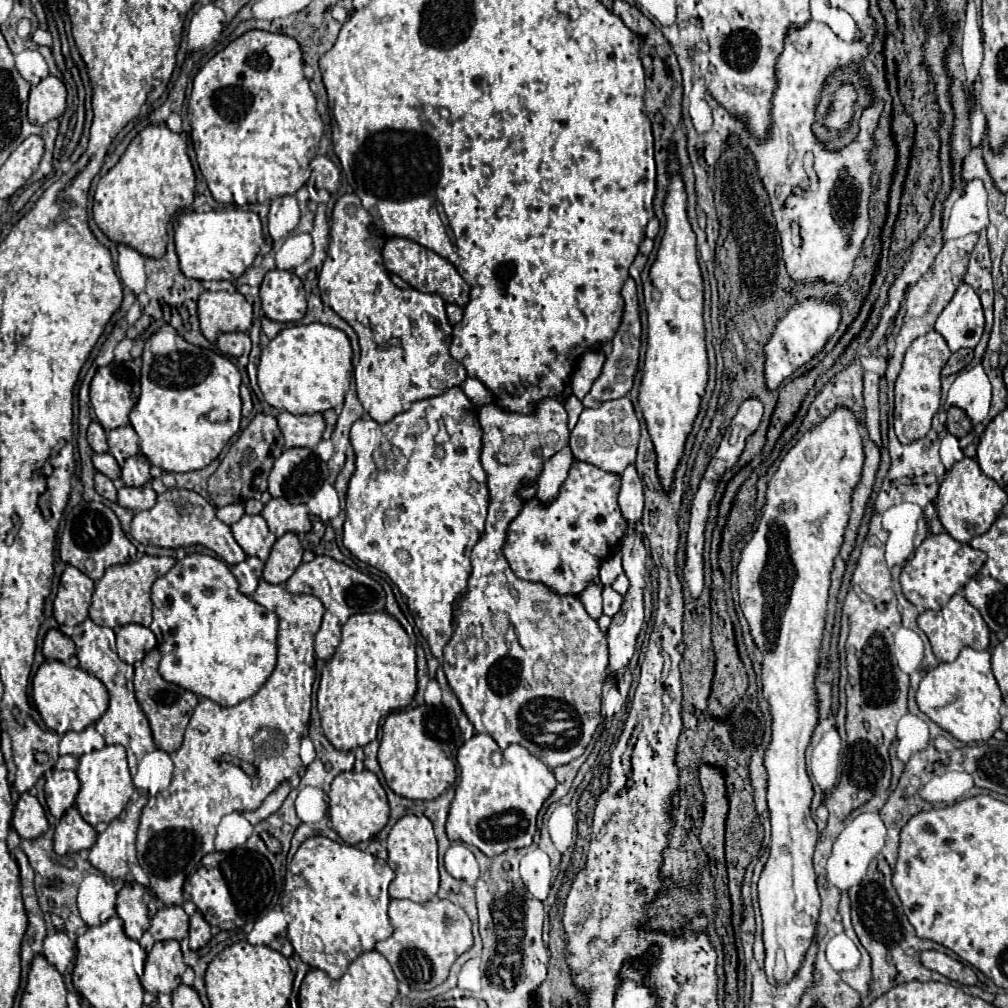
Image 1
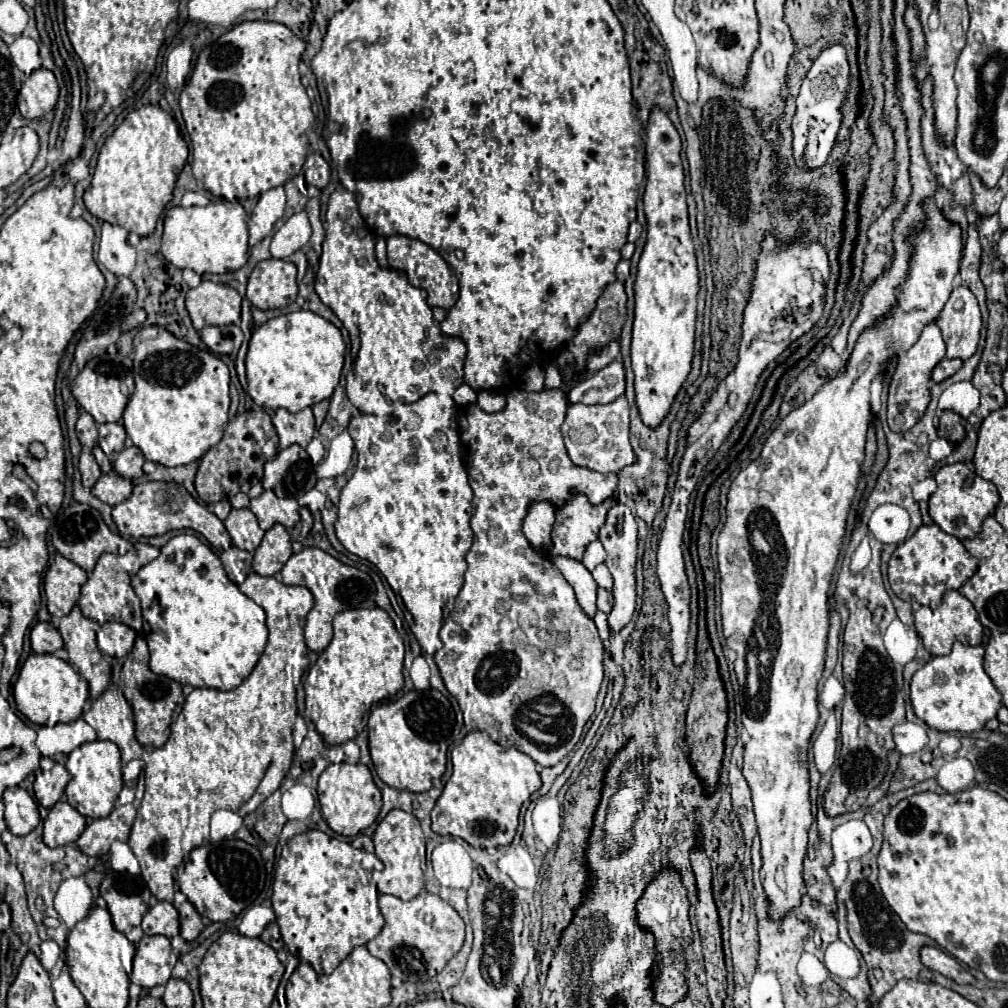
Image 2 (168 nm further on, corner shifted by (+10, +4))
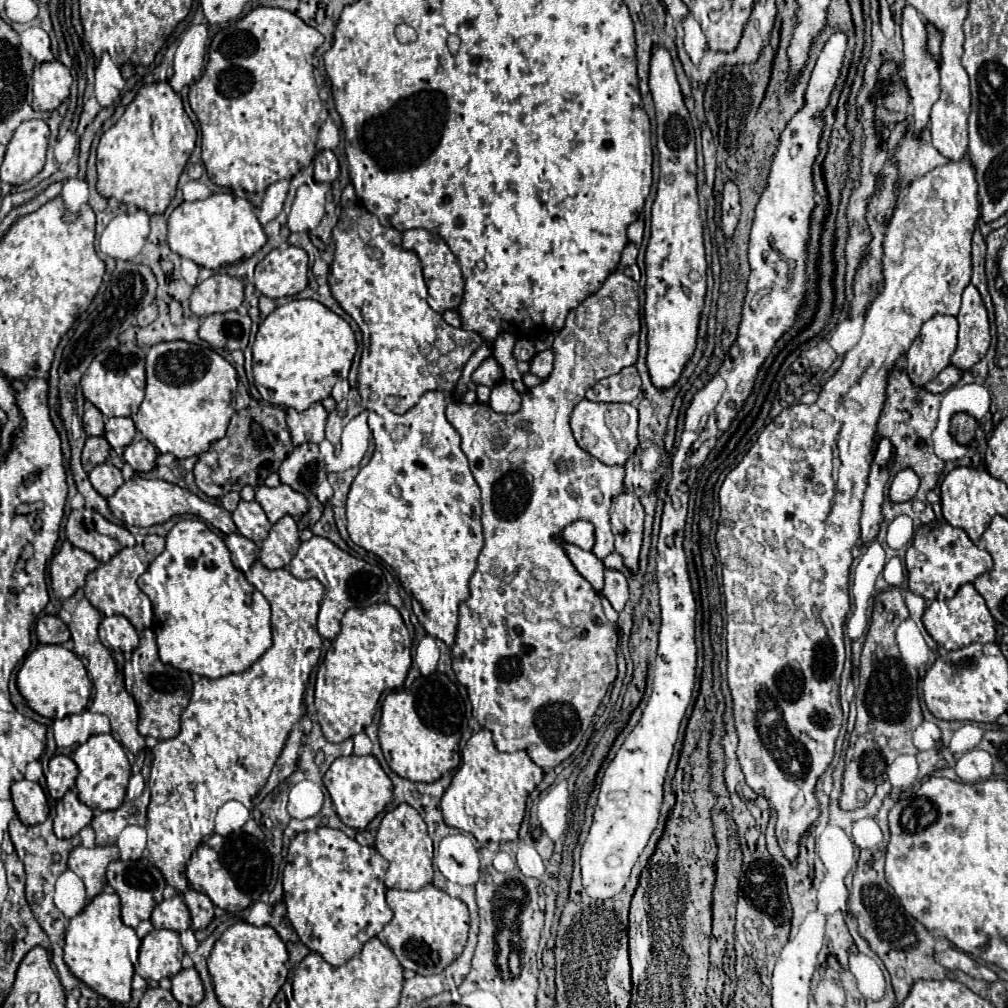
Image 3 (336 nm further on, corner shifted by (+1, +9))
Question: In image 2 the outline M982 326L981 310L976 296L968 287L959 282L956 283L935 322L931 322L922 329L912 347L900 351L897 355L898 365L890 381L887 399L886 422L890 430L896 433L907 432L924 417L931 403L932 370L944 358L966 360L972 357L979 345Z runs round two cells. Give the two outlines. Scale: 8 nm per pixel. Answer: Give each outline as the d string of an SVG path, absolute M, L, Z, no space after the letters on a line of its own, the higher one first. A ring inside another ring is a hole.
M959 282L953 286L935 325L946 344L945 358L966 360L974 355L983 323L978 300L968 287Z
M931 322L922 329L920 336L917 337L916 343L912 347L898 353L898 365L896 365L892 381L890 381L887 399L886 422L890 430L896 433L907 432L912 429L912 426L916 425L917 421L924 417L931 403L932 370L936 367L936 364L945 358L945 353L946 344L935 322Z

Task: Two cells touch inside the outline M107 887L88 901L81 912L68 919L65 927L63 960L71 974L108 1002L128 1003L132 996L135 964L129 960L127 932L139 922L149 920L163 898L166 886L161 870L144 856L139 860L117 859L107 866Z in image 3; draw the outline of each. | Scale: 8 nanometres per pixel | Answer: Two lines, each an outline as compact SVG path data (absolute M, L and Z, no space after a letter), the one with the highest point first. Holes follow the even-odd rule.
M144 856L139 860L124 861L117 859L107 866L107 887L119 895L121 903L121 919L125 925L137 928L139 922L149 920L157 904L163 898L163 888L166 886L165 878L161 870Z
M111 889L98 892L81 912L68 919L65 927L63 960L71 974L108 1002L128 1003L132 996L135 964L129 960L127 932L131 927L121 919L119 895Z

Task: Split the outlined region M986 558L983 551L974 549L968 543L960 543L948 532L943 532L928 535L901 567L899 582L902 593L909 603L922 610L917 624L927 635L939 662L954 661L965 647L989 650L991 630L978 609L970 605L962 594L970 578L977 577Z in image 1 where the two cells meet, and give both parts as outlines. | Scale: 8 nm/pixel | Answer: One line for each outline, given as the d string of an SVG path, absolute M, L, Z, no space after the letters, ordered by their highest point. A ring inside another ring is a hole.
M948 532L928 535L901 567L899 582L902 593L920 610L940 611L956 593L964 590L970 578L977 577L986 558L986 553L968 543L956 541Z
M962 592L956 593L940 611L920 611L917 624L919 629L927 635L932 651L939 662L954 661L965 647L978 651L989 650L991 630L978 609L968 603Z

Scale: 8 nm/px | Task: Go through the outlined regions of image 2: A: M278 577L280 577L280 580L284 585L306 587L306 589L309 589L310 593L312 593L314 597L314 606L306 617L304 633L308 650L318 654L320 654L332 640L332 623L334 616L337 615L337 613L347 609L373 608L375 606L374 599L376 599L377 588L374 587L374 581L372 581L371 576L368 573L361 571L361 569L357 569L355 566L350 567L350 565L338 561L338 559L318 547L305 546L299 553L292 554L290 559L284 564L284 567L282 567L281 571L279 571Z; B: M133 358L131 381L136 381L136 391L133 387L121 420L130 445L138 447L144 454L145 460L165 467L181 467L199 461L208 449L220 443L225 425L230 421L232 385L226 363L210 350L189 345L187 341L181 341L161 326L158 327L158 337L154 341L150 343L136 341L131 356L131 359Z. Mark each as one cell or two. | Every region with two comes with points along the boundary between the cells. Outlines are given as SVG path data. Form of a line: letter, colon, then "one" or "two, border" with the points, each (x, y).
A: one
B: one

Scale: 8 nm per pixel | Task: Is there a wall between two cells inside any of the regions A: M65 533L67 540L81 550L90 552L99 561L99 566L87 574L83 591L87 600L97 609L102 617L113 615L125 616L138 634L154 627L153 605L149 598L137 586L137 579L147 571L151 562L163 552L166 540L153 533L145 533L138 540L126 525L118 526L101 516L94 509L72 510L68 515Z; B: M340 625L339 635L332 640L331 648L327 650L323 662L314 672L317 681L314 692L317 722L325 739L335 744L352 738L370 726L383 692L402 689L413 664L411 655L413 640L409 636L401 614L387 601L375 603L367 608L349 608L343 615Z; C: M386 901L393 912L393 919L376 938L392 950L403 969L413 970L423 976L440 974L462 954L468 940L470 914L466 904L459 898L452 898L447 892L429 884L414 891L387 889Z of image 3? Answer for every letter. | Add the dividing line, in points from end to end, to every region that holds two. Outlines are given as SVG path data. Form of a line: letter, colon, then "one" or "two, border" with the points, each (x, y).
A: two, border (139, 541), (132, 547), (122, 547), (106, 562), (100, 563)
B: one
C: one

